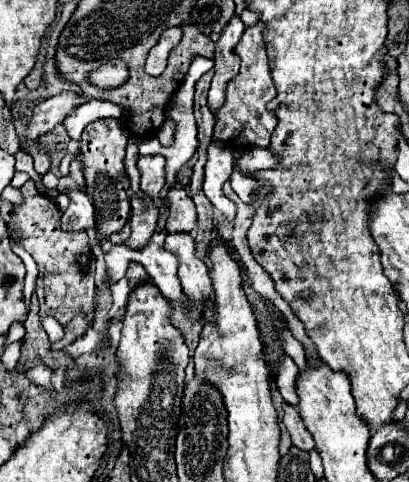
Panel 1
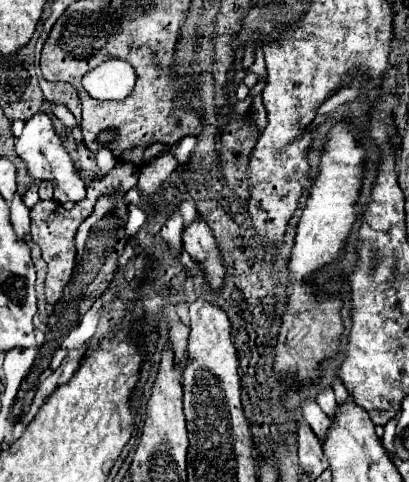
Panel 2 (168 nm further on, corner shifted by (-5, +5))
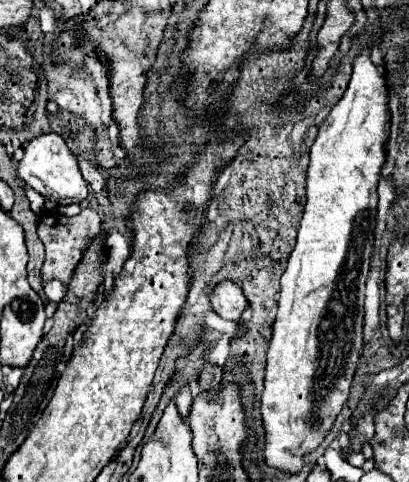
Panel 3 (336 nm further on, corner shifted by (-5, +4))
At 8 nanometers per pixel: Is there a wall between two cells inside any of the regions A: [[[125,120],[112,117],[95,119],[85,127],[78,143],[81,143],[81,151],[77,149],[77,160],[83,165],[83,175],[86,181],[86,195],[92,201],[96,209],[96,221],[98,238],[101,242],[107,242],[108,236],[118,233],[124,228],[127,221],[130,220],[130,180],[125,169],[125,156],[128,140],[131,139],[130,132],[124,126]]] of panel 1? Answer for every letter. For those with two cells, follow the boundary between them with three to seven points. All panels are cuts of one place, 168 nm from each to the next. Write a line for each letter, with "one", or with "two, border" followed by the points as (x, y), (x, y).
A: one

